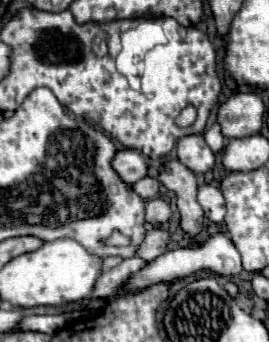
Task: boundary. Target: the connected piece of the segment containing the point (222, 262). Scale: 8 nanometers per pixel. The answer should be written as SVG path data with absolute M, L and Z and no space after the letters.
M216 233L212 235L202 247L198 249L186 249L186 247L178 247L178 249L172 249L164 255L160 255L160 259L154 259L152 263L148 263L144 267L144 271L140 271L140 275L136 275L136 279L132 279L132 283L128 283L128 291L138 291L138 289L144 289L152 283L166 283L166 281L174 281L174 279L182 279L198 269L208 269L208 271L214 271L218 275L224 275L224 277L236 277L242 273L242 263L240 263L240 253L236 251L234 243L224 235L224 233Z

